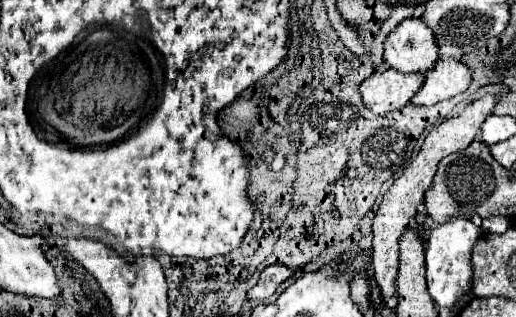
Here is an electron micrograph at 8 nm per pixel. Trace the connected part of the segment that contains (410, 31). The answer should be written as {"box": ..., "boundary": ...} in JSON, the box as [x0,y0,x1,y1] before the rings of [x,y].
{"box":[384,18,436,72],"boundary":[[[420,18],[402,20],[384,40],[384,62],[398,72],[426,72],[436,60],[434,32]]]}

